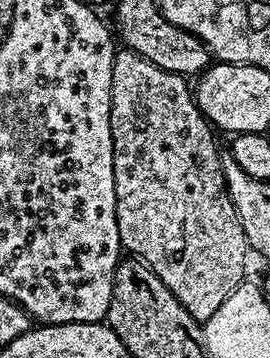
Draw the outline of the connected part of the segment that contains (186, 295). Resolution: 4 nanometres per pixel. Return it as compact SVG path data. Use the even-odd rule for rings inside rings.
M122 49L115 54L110 128L114 150L116 221L123 248L151 267L194 319L205 321L247 278L248 244L244 225L226 185L223 152L218 152L215 132L186 83L183 76L160 69L160 65L152 65L152 61L140 57L135 51Z

